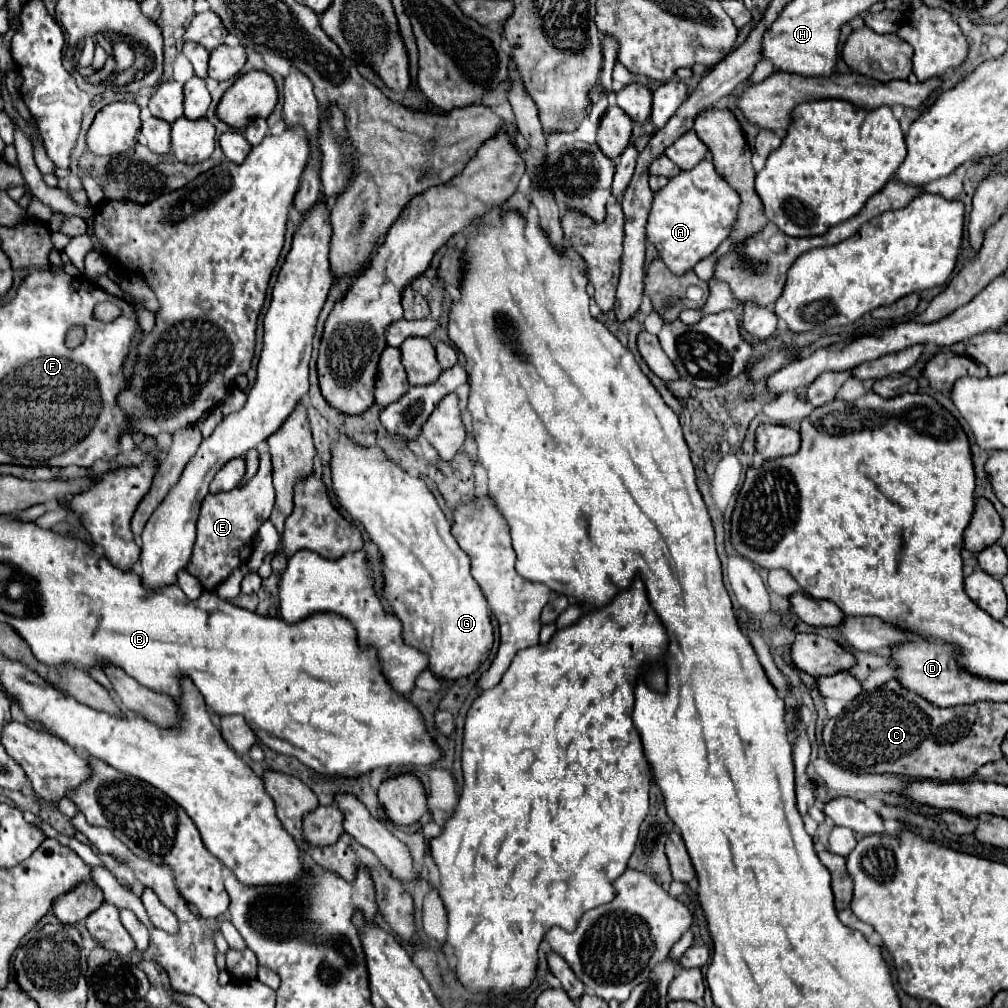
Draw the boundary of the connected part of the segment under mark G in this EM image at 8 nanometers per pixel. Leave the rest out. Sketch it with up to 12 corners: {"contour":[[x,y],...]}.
{"contour":[[332,444],[342,508],[384,556],[404,642],[446,680],[494,630],[470,558],[420,478]]}

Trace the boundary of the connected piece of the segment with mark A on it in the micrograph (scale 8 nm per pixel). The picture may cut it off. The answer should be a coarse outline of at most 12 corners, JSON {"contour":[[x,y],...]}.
{"contour":[[710,160],[654,194],[646,240],[672,274],[726,240],[738,192]]}

